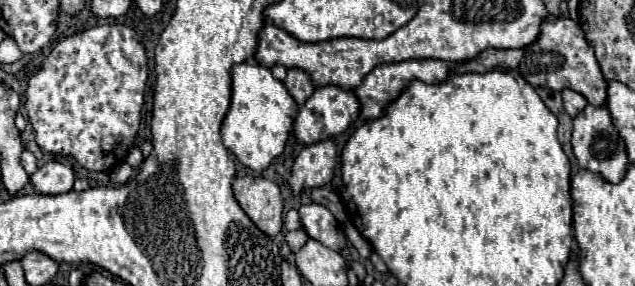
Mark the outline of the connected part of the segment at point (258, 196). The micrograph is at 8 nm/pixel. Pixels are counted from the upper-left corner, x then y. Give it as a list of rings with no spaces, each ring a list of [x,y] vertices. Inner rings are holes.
[[[255,176],[235,178],[233,194],[243,212],[267,236],[277,236],[283,228],[283,198],[275,182]]]

